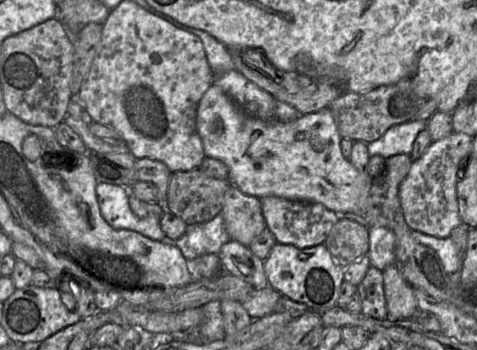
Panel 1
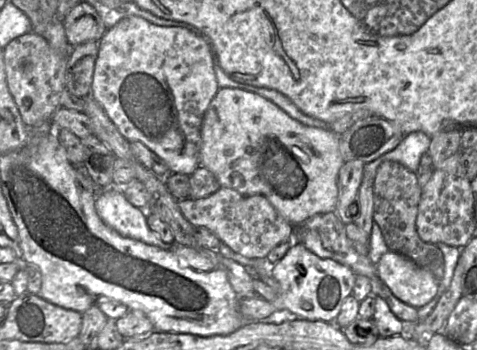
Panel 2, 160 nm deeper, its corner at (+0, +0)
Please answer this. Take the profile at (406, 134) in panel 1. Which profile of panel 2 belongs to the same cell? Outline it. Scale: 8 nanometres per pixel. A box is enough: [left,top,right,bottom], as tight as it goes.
[364,131,430,179]

